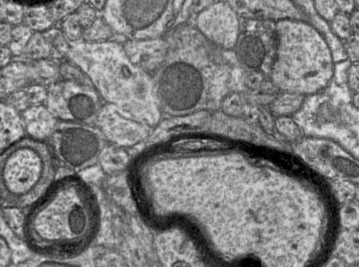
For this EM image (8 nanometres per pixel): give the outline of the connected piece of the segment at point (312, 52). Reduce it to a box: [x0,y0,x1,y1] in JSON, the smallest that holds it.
[268,19,335,96]

